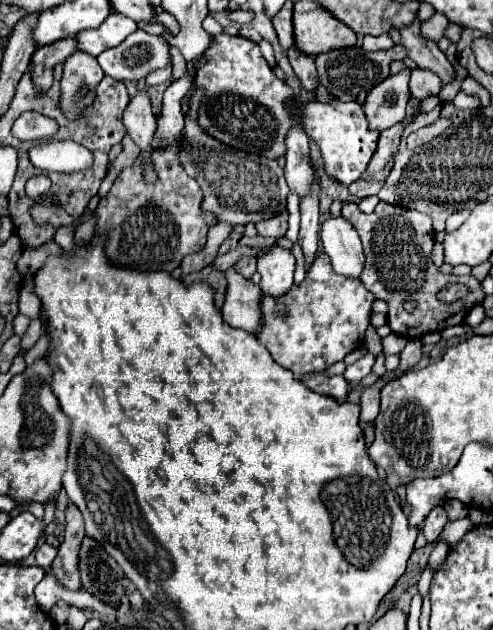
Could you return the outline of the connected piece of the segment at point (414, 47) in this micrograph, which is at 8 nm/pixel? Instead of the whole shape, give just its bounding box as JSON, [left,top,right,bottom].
[402,19,456,85]

